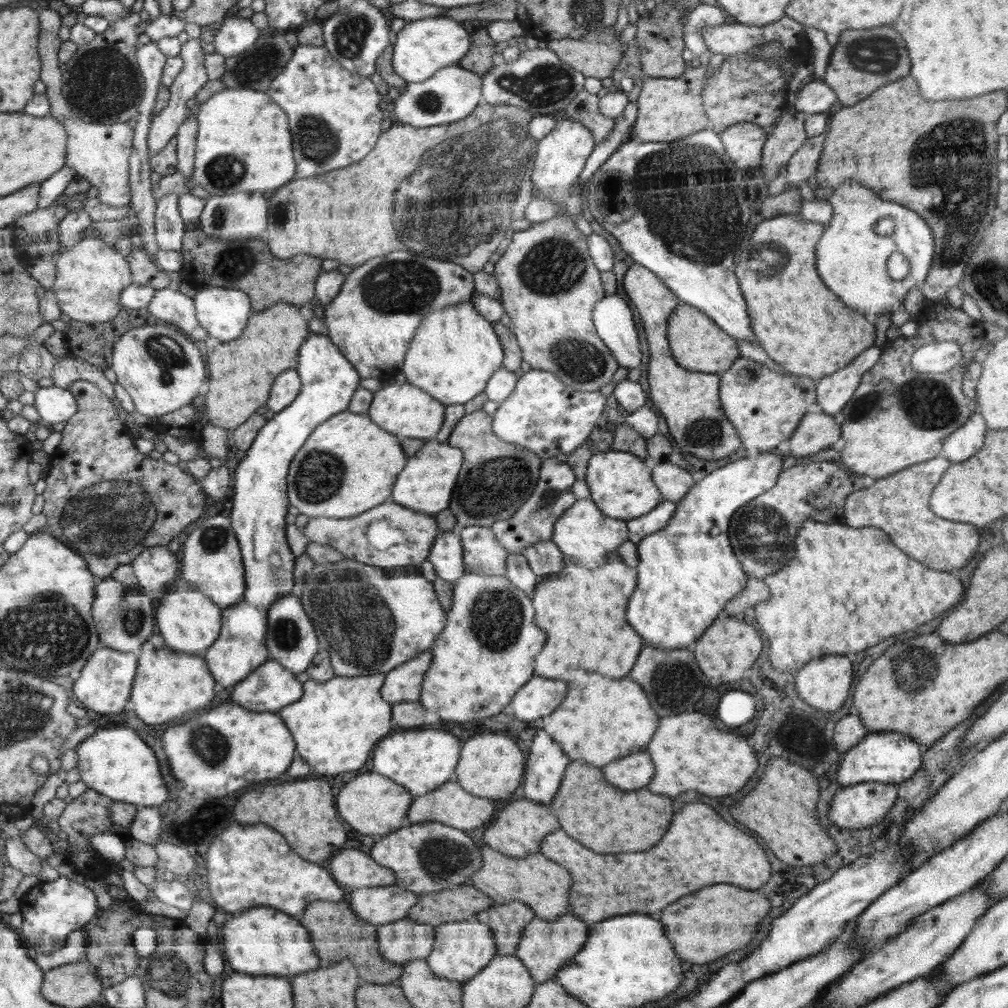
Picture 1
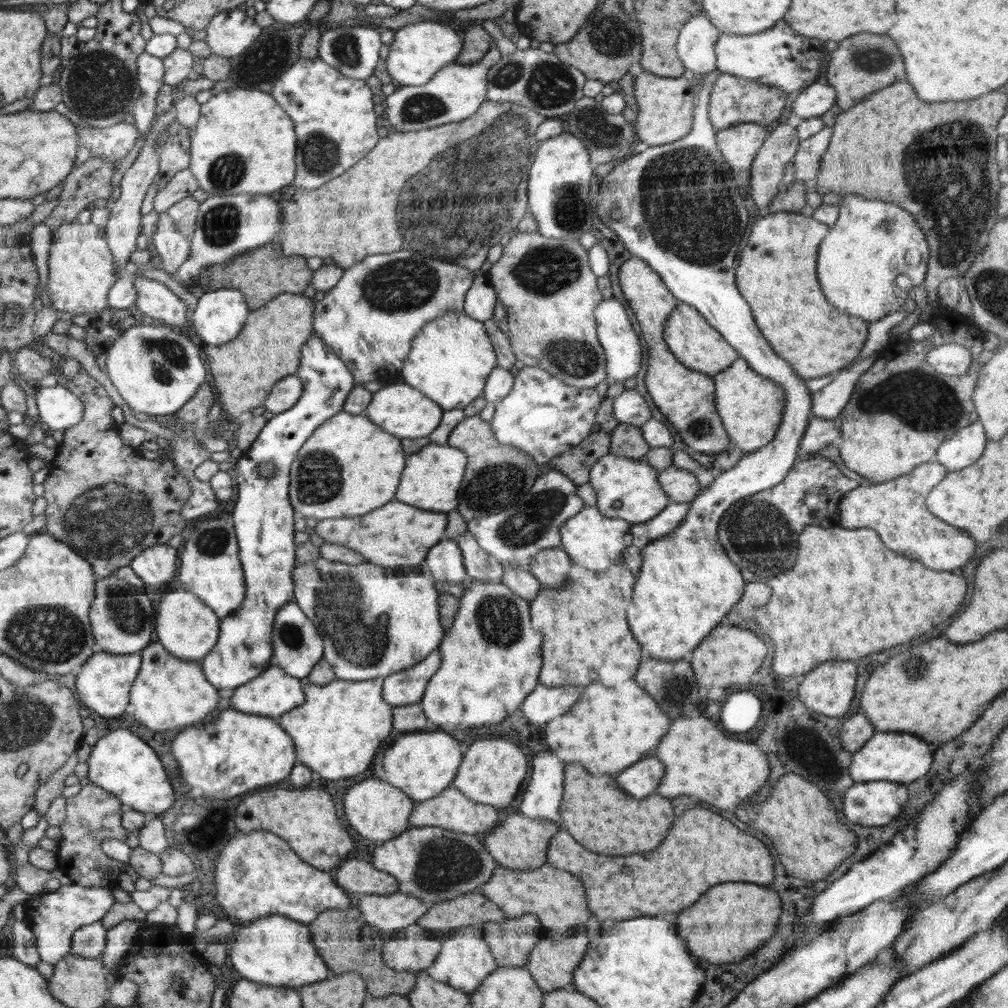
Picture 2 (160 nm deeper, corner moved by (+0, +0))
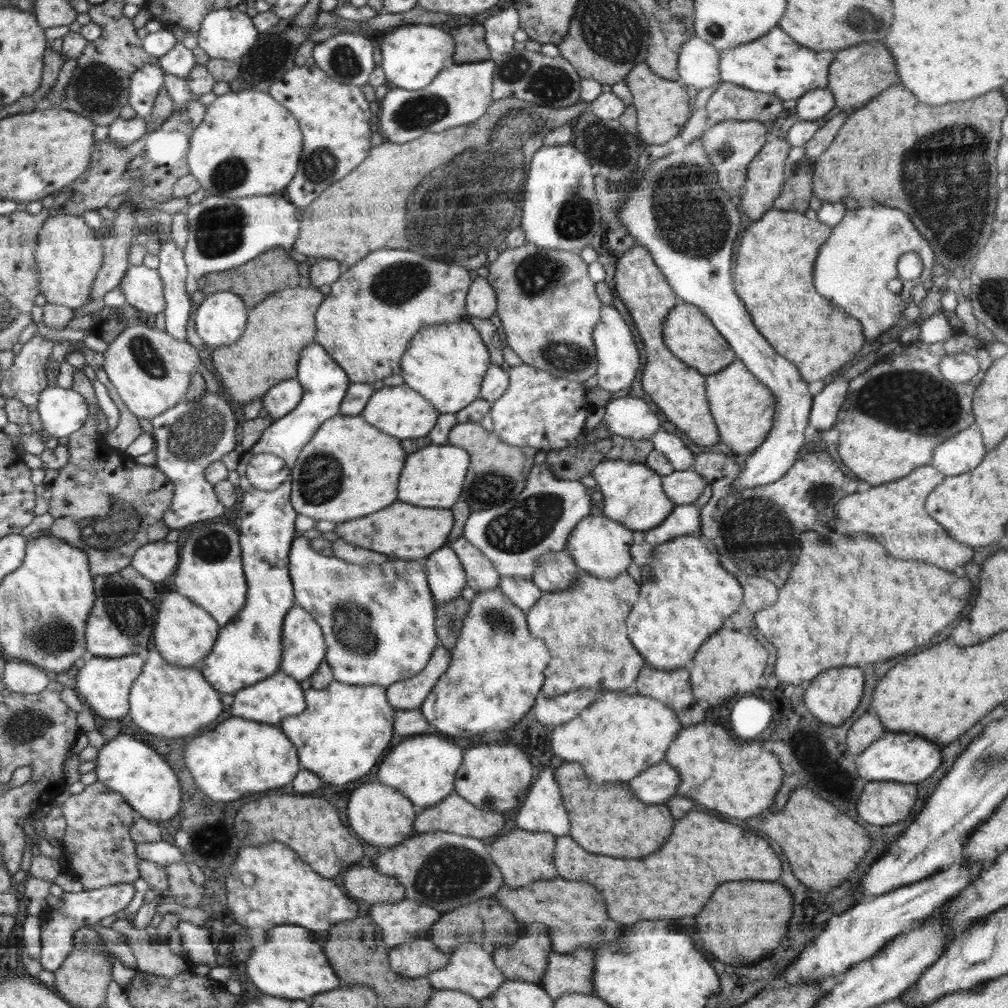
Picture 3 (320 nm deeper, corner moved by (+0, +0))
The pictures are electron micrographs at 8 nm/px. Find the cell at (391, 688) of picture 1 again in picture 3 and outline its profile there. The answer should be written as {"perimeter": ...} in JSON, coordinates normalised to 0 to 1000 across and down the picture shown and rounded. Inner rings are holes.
{"perimeter":[[[435,640],[425,659],[415,669],[384,682],[385,696],[392,705],[416,702],[435,674],[443,667],[446,656],[446,645]]]}

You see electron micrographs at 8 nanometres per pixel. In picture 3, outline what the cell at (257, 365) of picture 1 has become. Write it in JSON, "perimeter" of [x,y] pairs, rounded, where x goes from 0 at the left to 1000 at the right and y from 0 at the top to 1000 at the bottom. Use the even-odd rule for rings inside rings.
{"perimeter":[[[310,283],[273,290],[248,307],[244,329],[234,340],[218,346],[210,344],[204,354],[214,365],[216,375],[224,385],[223,392],[227,393],[229,399],[242,403],[262,393],[276,380],[294,373],[295,361],[302,346],[314,335],[312,312],[317,308],[315,304],[322,295]]]}

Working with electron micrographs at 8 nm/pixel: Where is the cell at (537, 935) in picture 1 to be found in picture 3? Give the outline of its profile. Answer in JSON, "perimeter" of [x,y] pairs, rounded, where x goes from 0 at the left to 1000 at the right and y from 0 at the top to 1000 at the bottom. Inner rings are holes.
{"perimeter":[[[577,940],[569,945],[546,944],[537,979],[551,993],[565,984],[591,986],[587,978],[589,950],[589,944]]]}

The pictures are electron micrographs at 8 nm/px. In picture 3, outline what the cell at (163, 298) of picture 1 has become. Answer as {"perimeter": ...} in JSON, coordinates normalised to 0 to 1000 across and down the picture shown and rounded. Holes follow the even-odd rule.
{"perimeter":[[[130,263],[118,285],[124,294],[124,299],[133,306],[157,312],[164,308],[163,278],[155,267],[146,264]]]}

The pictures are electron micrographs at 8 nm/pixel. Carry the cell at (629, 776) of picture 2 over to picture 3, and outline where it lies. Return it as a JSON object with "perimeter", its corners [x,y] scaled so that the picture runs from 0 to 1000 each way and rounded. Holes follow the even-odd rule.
{"perimeter":[[[661,754],[643,762],[633,772],[625,774],[627,786],[633,790],[633,794],[641,798],[653,798],[665,794],[671,788],[673,778],[675,770],[669,762],[663,760]]]}

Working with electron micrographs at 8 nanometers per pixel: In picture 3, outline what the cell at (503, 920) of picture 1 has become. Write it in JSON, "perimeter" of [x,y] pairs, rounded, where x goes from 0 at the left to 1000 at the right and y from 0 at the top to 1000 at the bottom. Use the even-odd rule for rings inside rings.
{"perimeter":[[[529,916],[518,920],[518,928],[506,939],[496,937],[488,944],[489,954],[502,972],[518,972],[537,978],[544,949],[547,930],[544,920]]]}

